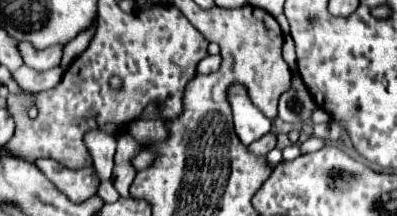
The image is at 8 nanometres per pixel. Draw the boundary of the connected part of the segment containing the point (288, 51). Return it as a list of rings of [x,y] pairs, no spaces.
[[[289,35],[285,37],[285,43],[283,43],[283,59],[291,67],[291,71],[297,69],[297,65],[295,65],[295,45],[293,45],[293,39]]]

